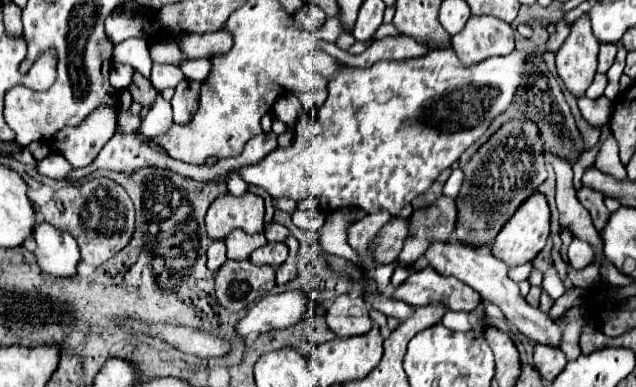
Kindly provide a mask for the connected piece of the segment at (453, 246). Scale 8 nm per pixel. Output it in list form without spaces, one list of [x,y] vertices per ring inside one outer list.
[[[446,242],[446,244],[432,244],[424,256],[430,262],[430,266],[436,268],[440,274],[462,280],[464,284],[472,286],[482,296],[482,300],[500,306],[506,318],[530,340],[542,344],[560,344],[560,328],[552,322],[548,314],[544,314],[540,308],[530,306],[524,300],[518,284],[508,278],[508,266],[502,260],[494,258],[488,248],[470,248],[460,242]]]

